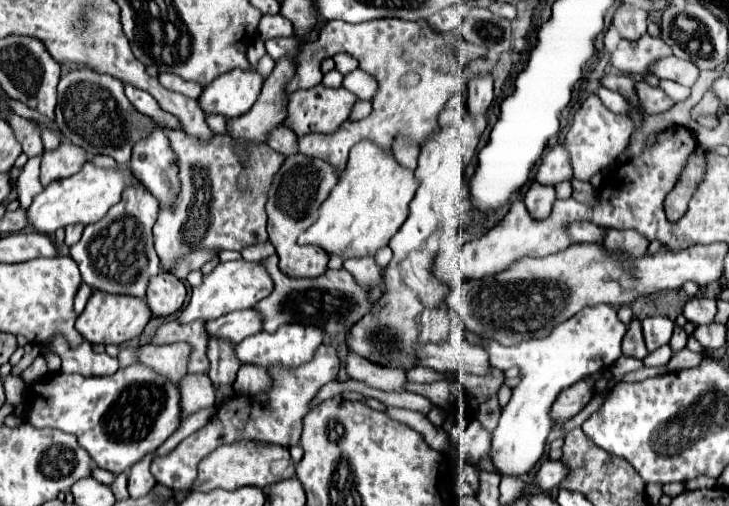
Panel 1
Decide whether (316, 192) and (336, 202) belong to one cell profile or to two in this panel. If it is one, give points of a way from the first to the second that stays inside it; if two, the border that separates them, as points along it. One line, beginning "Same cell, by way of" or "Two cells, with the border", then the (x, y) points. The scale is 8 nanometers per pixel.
Two cells, with the border (305, 231), (319, 218), (319, 209), (327, 200), (333, 187), (337, 185), (340, 174)

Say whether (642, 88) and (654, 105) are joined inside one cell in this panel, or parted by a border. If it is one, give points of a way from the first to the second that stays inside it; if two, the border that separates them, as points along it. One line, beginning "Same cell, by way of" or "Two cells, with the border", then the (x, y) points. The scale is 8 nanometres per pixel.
Same cell, by way of (649, 97)

